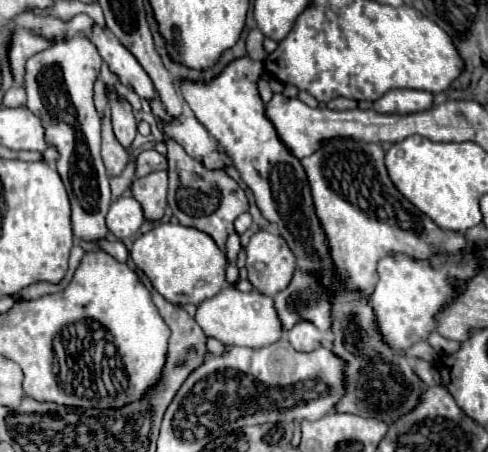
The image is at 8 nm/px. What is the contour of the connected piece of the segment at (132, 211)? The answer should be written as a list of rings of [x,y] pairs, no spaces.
[[[123,196],[113,202],[107,214],[107,226],[119,240],[133,236],[143,222],[145,214],[141,210],[141,204],[133,196]]]

